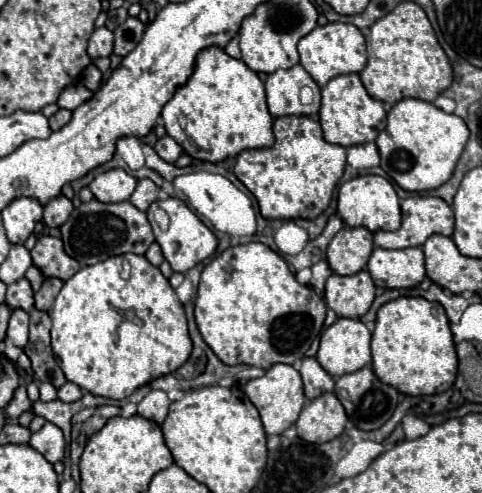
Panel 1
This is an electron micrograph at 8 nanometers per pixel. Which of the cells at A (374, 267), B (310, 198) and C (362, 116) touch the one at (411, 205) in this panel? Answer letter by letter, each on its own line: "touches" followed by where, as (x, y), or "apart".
A: touches (398, 248)
B: apart
C: apart

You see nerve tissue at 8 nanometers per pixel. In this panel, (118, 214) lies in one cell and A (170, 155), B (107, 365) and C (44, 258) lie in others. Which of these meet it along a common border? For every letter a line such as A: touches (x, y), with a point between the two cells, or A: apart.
A: apart
B: touches (112, 256)
C: touches (68, 254)

